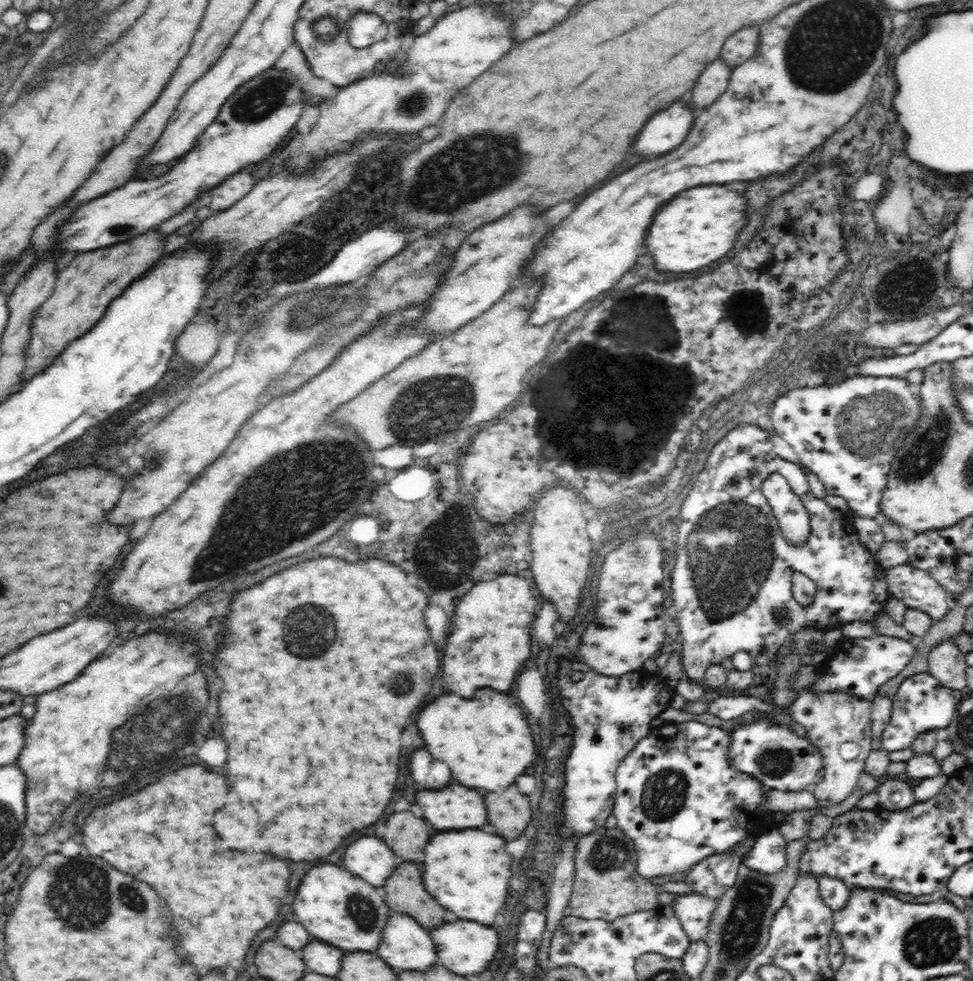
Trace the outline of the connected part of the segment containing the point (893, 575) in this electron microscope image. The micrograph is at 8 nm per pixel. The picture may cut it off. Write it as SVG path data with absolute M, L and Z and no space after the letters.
M909 561L884 568L889 592L907 608L920 610L934 621L940 621L950 610L949 592L926 571L909 564Z

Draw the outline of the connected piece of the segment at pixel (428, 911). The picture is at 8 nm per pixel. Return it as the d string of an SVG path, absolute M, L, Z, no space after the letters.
M408 862L395 868L394 873L386 878L383 890L390 892L394 912L406 912L420 926L440 926L444 922L446 910L424 890L422 886L422 868Z

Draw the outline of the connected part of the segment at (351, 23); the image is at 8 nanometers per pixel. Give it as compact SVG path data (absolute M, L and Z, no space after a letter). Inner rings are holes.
M372 12L352 14L348 20L348 42L352 47L367 47L373 42L383 41L388 34L388 23Z

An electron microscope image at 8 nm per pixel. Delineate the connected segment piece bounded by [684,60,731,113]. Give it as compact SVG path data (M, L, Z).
M714 60L706 66L692 88L690 100L684 102L690 111L698 111L710 106L725 90L730 80L731 70L722 60Z

